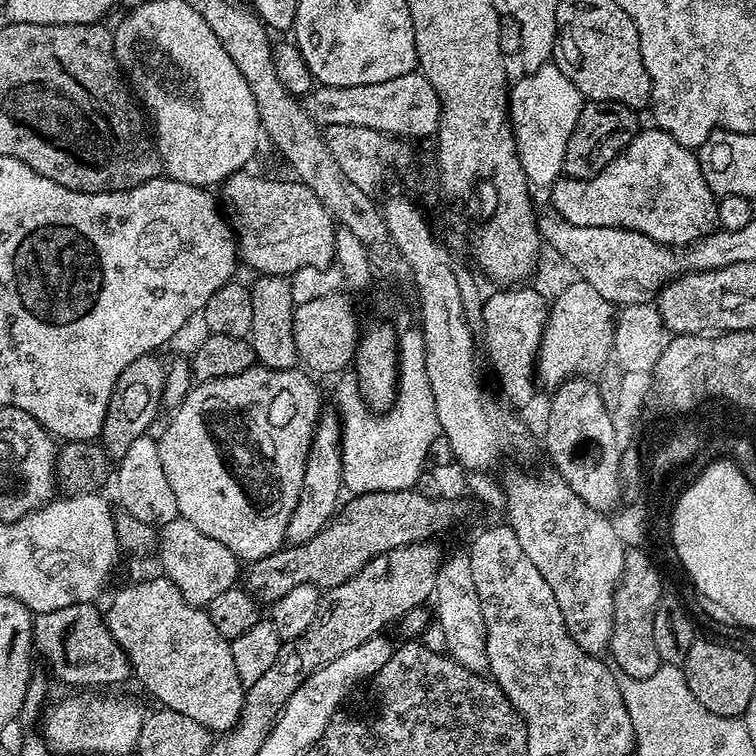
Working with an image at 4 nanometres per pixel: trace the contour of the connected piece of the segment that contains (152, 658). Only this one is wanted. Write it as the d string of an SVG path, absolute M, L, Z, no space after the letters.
M156 574L153 580L140 580L137 584L128 584L125 588L120 589L116 597L109 602L108 608L106 607L106 619L110 634L114 634L118 646L122 646L126 658L132 663L132 676L135 679L140 679L141 686L157 700L155 702L157 705L169 708L170 710L178 710L178 714L186 714L186 718L194 718L194 722L202 722L202 726L206 726L208 731L213 734L228 732L239 722L240 711L244 705L246 687L239 680L237 667L234 666L234 657L231 653L230 642L226 638L222 638L222 634L218 634L218 629L214 626L214 622L210 622L207 611L203 607L186 602L186 598L182 598L178 586L174 586L174 582L170 582L167 576Z

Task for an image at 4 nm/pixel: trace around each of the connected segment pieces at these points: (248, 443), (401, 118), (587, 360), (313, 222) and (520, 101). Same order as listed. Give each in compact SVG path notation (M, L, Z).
M255 366L234 377L197 383L173 411L176 413L173 414L172 421L165 426L164 433L158 436L158 454L161 455L166 479L174 490L179 515L183 519L194 522L194 526L198 526L202 534L207 534L208 537L215 538L217 542L222 542L222 546L230 549L241 561L251 562L266 558L278 551L285 543L286 522L290 522L290 514L294 514L294 506L298 506L298 493L302 490L302 474L306 470L306 458L310 450L314 426L322 411L320 392L311 379L315 380L307 371L299 367L290 370L270 370Z
M413 70L402 74L402 78L390 78L390 82L374 82L373 84L359 84L358 86L326 86L313 87L312 91L302 100L306 114L315 124L325 129L330 126L366 126L370 130L387 132L389 136L408 138L404 136L431 137L440 126L440 99L430 86L423 72Z
M576 278L569 283L548 309L548 321L536 355L535 377L548 390L555 390L569 378L584 378L589 375L592 364L604 366L612 356L612 329L614 308L590 282Z
M241 170L222 185L223 203L232 207L230 223L238 245L238 256L261 276L291 277L306 266L327 268L336 259L335 234L338 227L331 208L318 202L318 194L295 178L271 180Z
M554 62L543 64L538 70L521 75L521 80L511 85L508 98L508 118L516 139L518 158L529 185L547 189L561 179L566 158L566 142L574 134L578 114L585 106L578 86L562 74Z

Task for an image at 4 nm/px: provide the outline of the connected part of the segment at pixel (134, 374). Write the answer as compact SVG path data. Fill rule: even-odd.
M149 354L139 356L122 374L116 383L114 394L110 394L110 406L106 406L106 418L102 422L98 440L105 452L113 461L119 462L133 441L142 438L155 422L156 415L162 409L164 383L168 377L165 361L159 360L159 355Z

